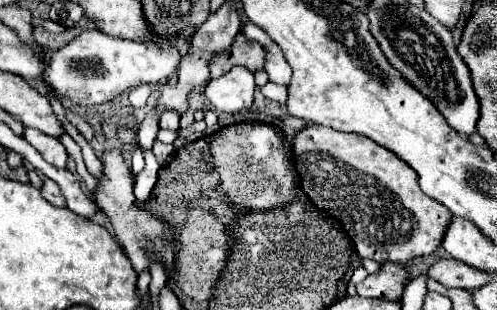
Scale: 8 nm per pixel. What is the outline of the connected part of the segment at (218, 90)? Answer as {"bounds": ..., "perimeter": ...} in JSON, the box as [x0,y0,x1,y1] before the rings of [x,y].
{"bounds":[205,66,257,114],"perimeter":[[[235,66],[221,78],[211,78],[205,86],[205,96],[215,106],[217,112],[235,114],[251,108],[255,88],[257,86],[251,70]]]}

